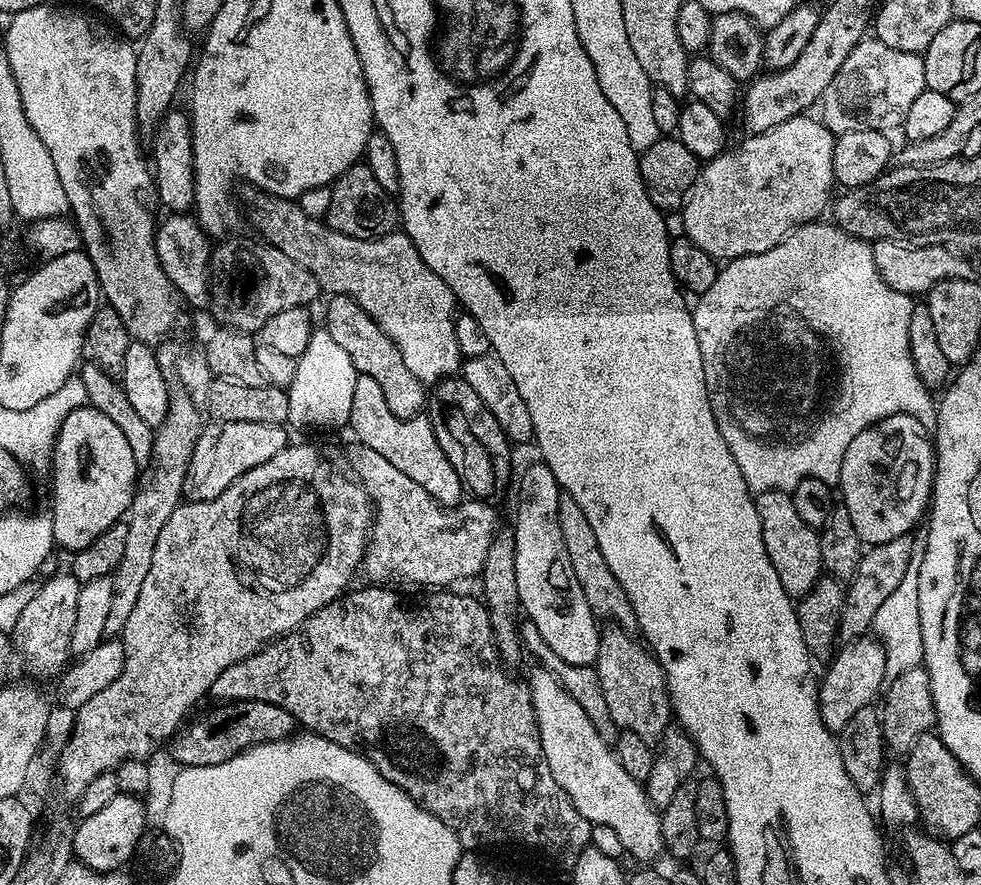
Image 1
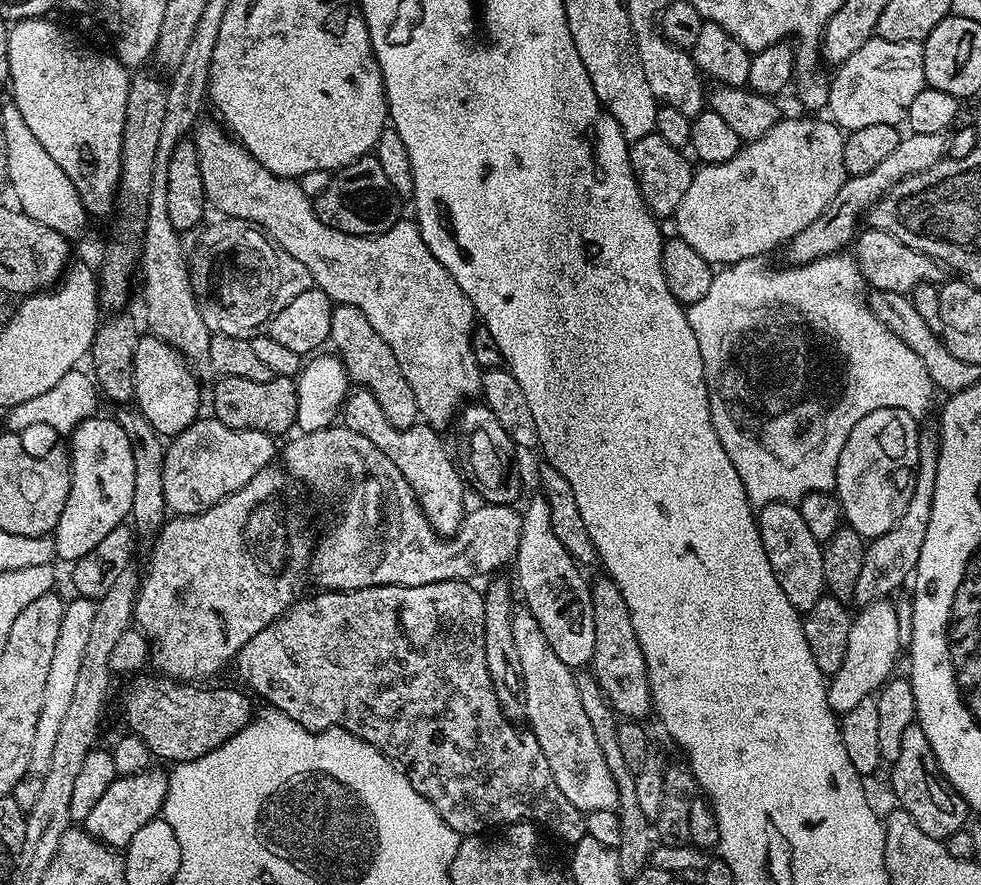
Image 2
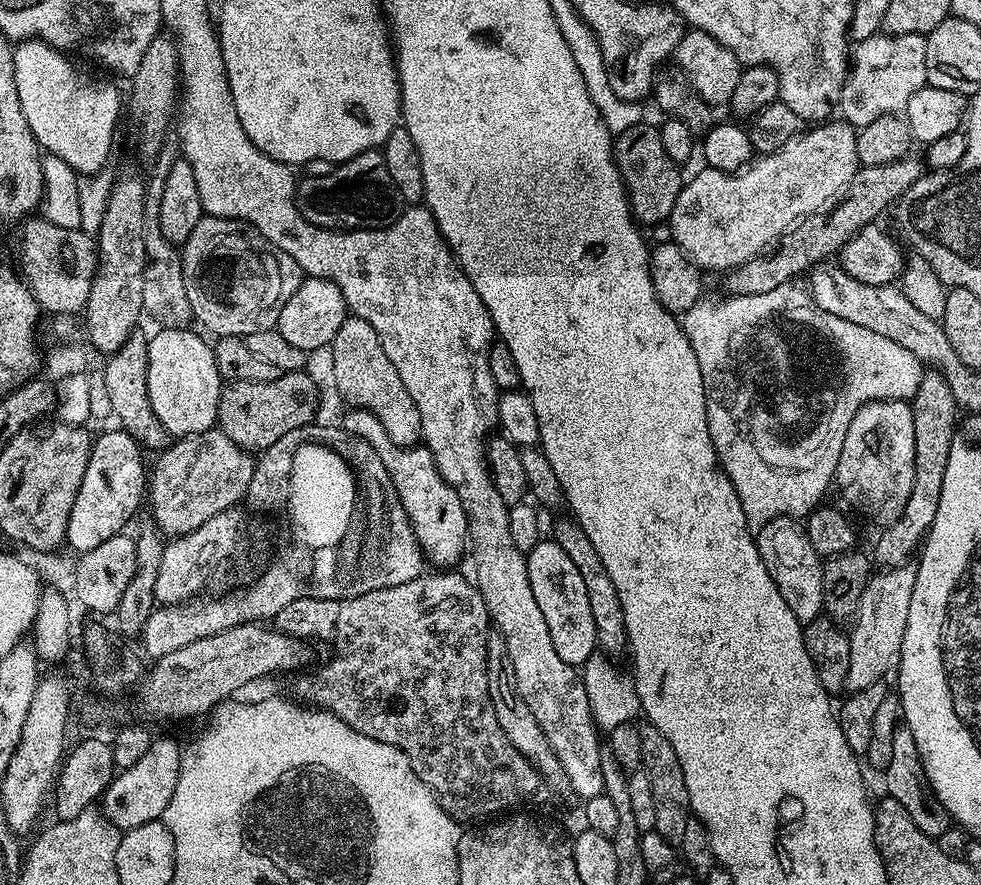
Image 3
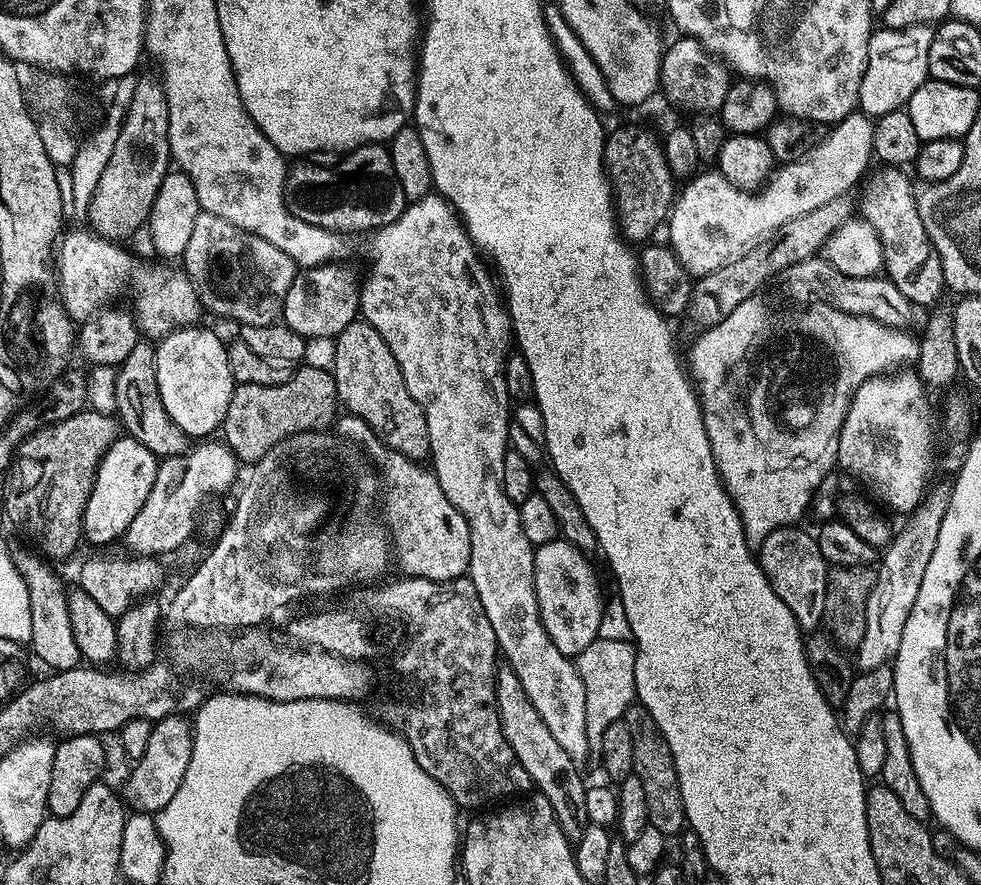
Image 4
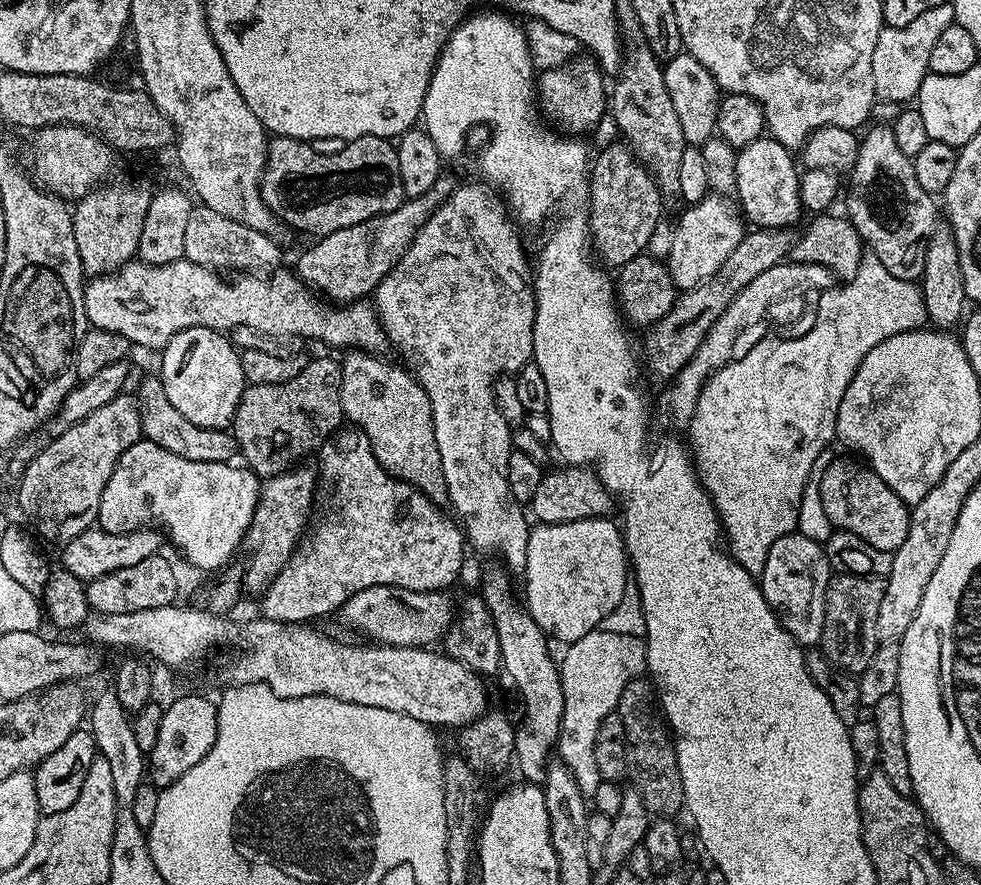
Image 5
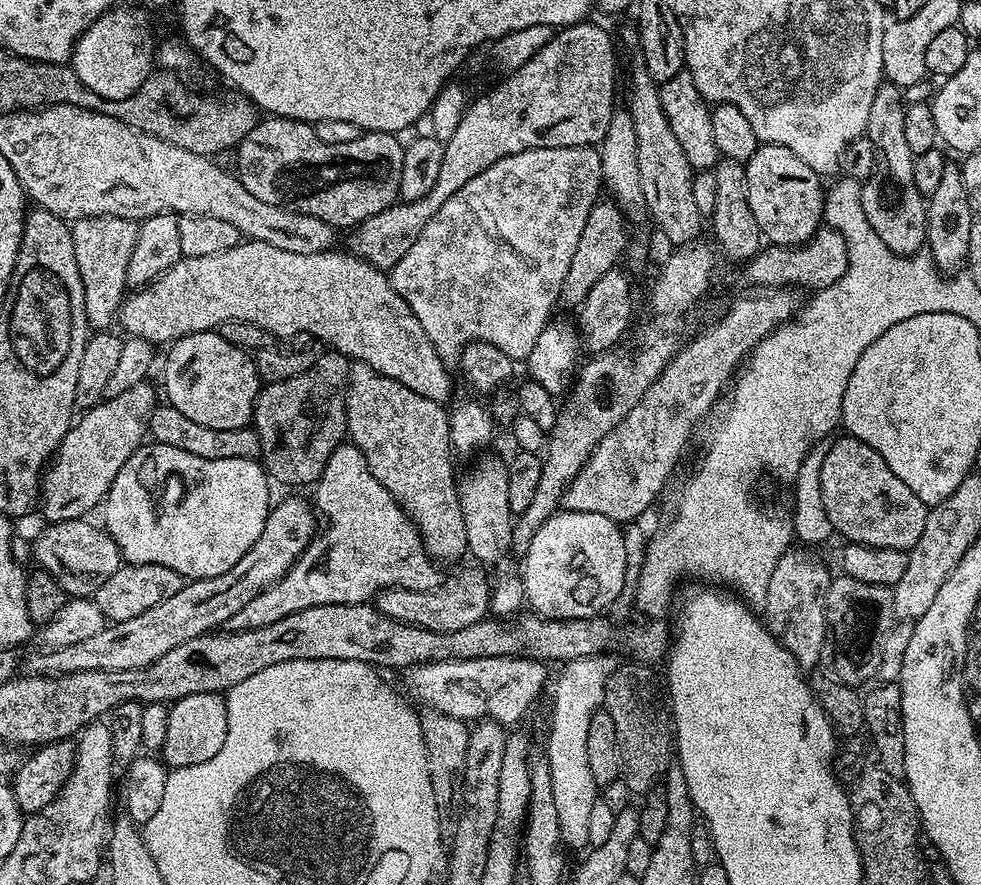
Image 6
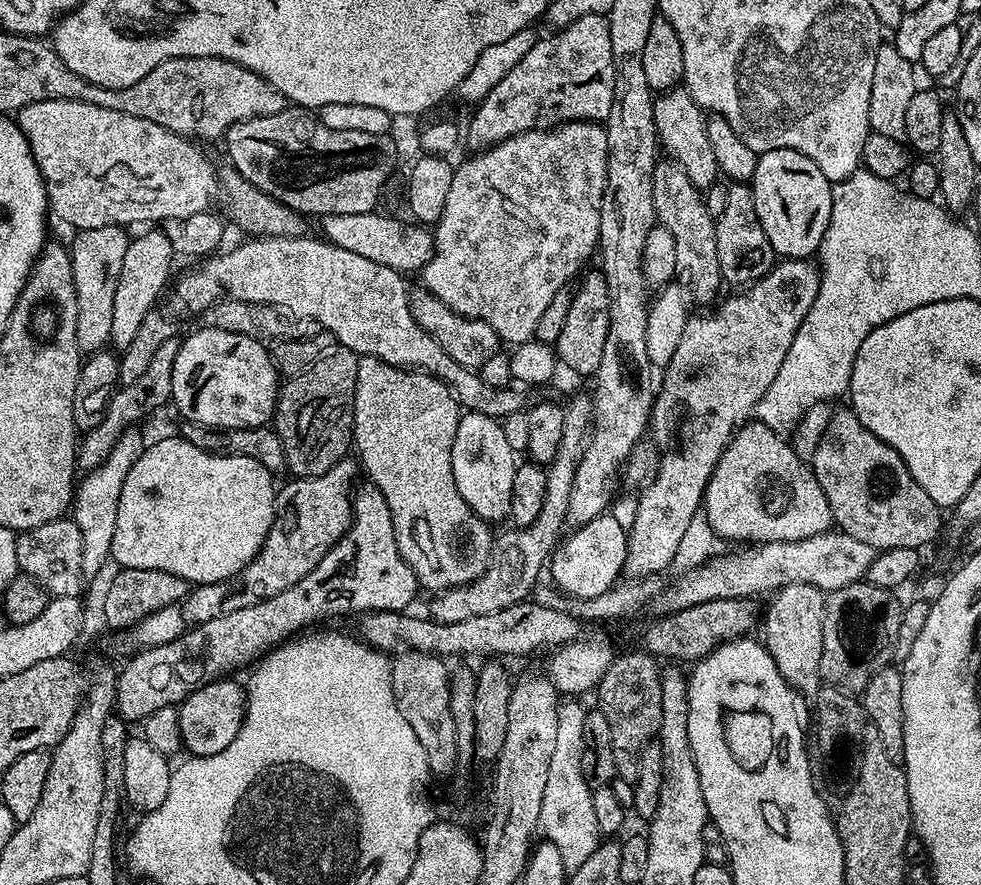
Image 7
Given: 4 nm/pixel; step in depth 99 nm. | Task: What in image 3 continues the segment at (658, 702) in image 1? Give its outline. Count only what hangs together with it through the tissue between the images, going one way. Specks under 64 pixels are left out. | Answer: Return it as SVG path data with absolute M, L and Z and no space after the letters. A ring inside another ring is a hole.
M571 519L560 520L553 526L550 532L551 539L555 540L562 550L578 566L578 574L582 574L582 582L586 586L586 598L590 601L590 614L594 614L594 626L596 627L596 642L599 651L604 654L613 654L629 647L628 631L624 625L624 611L622 602L618 602L618 590L614 587L614 581L610 574L606 574L606 566L602 566L602 558L598 558L598 550L594 550L594 542L586 538L586 530Z

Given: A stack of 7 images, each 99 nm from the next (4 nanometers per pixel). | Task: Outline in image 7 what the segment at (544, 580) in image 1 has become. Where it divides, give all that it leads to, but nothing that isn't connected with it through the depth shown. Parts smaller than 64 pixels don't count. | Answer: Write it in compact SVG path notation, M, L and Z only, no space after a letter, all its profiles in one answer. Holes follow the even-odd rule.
M605 514L579 525L570 532L561 539L552 554L550 572L552 568L553 582L568 598L595 598L613 588L621 579L626 562L627 531L618 526L611 514Z

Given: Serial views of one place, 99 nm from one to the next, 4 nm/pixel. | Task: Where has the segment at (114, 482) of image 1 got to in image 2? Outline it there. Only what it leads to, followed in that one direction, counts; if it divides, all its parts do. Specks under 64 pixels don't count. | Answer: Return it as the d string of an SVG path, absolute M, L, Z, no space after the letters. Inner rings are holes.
M86 419L70 433L70 494L54 533L56 556L67 562L90 554L110 530L121 527L129 519L132 510L134 454L130 450L130 438L115 419L98 419Z

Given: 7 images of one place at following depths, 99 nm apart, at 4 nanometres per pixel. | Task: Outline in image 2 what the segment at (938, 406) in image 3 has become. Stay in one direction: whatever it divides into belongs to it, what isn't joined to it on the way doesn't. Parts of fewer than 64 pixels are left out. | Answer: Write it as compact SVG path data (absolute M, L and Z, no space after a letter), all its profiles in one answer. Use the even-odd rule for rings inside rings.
M921 431L920 441L918 442L918 466L914 469L916 477L914 478L914 490L910 494L910 506L906 506L906 514L902 514L902 518L898 518L898 522L894 526L890 526L890 530L886 530L886 534L875 537L865 547L864 561L862 562L862 574L858 574L858 586L856 587L856 595L854 597L857 605L863 606L874 602L875 600L883 600L891 597L895 588L900 588L904 584L904 579L911 577L916 571L916 563L922 554L922 542L926 542L926 529L930 526L930 510L934 506L934 482L938 478L938 458L940 457L940 438L935 431Z

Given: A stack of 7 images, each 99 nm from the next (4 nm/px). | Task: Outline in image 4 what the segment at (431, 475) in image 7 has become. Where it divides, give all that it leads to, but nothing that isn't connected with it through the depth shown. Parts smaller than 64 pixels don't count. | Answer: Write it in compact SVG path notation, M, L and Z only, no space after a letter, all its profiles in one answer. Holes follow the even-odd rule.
M357 318L350 326L346 326L346 330L337 334L334 344L336 344L336 349L332 352L330 371L336 380L336 394L339 403L343 407L345 404L348 407L345 409L351 415L362 418L362 422L366 422L366 426L370 426L370 430L374 430L376 437L386 447L398 450L398 454L411 460L427 461L430 456L430 430L426 426L426 414L422 410L422 406L418 406L418 402L414 402L414 398L410 398L410 390L406 390L402 370L398 366L394 354L390 354L390 346L386 346L386 342L382 342L382 334L378 334L378 330L374 330L374 326L370 326L362 318Z

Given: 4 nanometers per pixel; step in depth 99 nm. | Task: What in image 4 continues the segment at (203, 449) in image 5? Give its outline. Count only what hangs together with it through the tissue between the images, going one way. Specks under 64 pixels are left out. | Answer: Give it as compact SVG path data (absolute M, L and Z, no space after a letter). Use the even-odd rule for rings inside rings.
M141 338L123 364L119 365L116 412L123 431L142 442L142 446L146 446L146 450L158 458L189 451L190 437L184 433L182 426L178 426L178 422L174 422L174 418L170 418L170 414L166 414L166 406L162 406L162 394L158 394L156 344L147 339Z

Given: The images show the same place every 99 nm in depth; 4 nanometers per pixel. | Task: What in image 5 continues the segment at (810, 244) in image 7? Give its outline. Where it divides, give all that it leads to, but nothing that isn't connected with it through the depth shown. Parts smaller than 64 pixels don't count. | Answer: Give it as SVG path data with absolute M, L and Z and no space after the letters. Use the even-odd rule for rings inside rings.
M765 134L760 139L750 142L750 146L739 149L736 157L738 166L734 196L743 215L749 221L752 219L756 228L792 228L800 212L802 213L801 173L796 172L798 164L793 153L777 140L773 140L771 135Z

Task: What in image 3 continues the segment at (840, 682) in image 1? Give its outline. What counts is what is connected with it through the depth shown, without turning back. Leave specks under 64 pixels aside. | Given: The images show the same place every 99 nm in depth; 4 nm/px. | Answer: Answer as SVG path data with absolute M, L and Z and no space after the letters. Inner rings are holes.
M916 564L880 570L864 587L860 609L850 628L850 666L846 669L845 689L849 693L879 684L888 671L893 671L900 658L900 647L906 634L906 618L910 618L910 598L916 581ZM877 575L877 576L876 576ZM892 668L892 669L891 669Z

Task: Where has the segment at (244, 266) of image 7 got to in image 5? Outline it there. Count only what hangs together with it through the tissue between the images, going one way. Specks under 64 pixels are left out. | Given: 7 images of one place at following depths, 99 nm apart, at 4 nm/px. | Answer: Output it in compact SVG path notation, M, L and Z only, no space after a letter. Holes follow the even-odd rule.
M136 258L123 264L115 272L91 277L84 286L84 309L93 329L122 334L129 345L136 347L137 344L140 348L163 350L174 334L191 328L231 330L234 326L254 326L254 330L262 330L262 334L269 338L305 336L308 340L321 340L332 348L356 349L373 354L381 351L379 348L386 344L386 335L371 303L353 302L337 306L335 303L325 302L295 271L284 271L276 270L271 274L232 274L229 275L232 276L229 280L223 280L219 271L204 268L189 260L146 264Z

